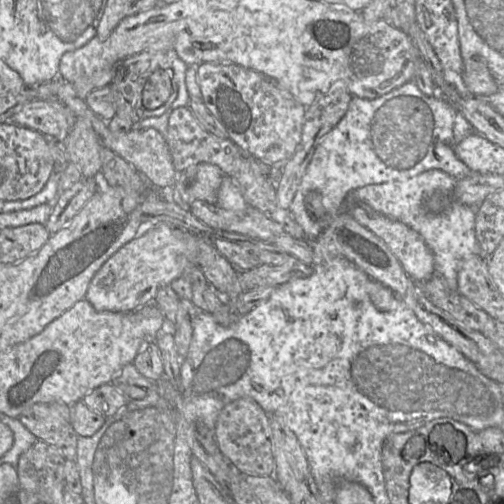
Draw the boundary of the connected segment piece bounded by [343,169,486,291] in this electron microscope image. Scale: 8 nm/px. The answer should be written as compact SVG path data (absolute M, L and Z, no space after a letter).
M428 170L406 180L372 184L349 193L344 210L355 203L362 203L372 210L397 220L416 231L434 255L435 272L444 277L450 290L457 291L457 275L461 261L472 255L483 258L482 249L475 235L476 207L450 198L456 179L441 170Z

